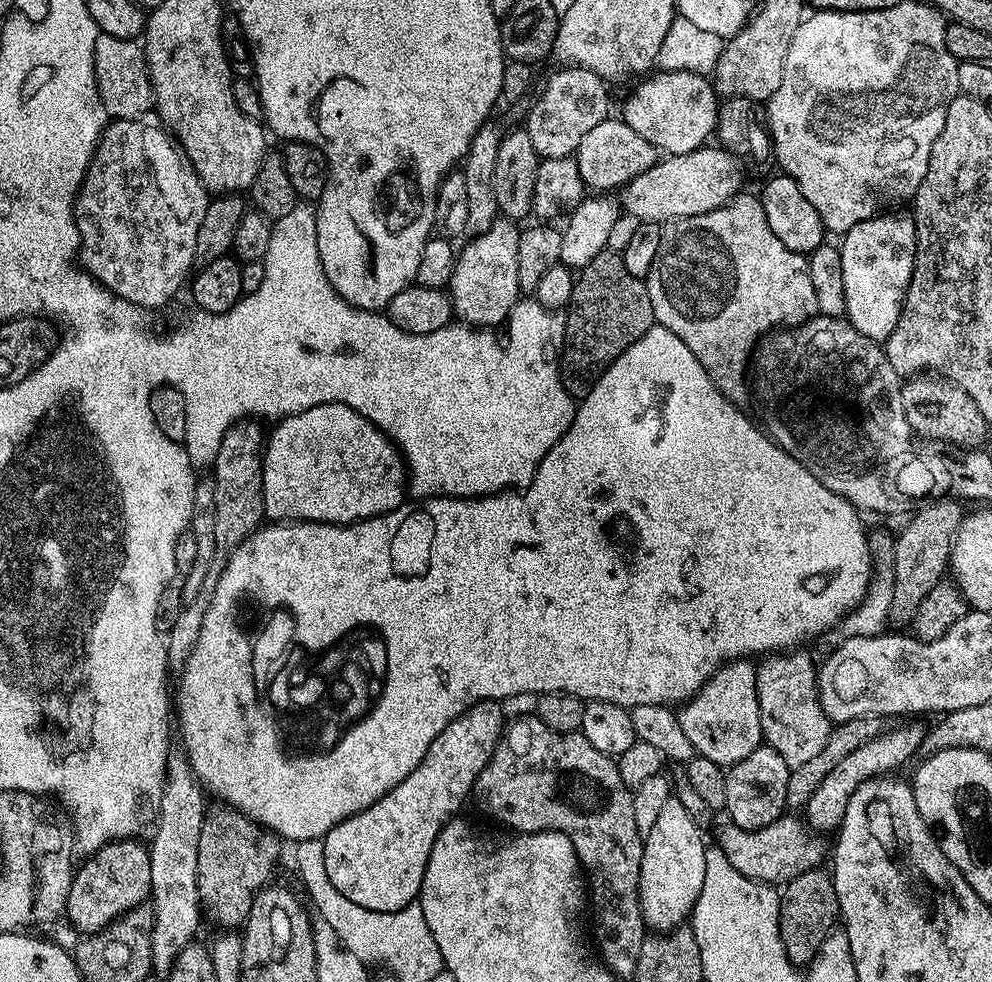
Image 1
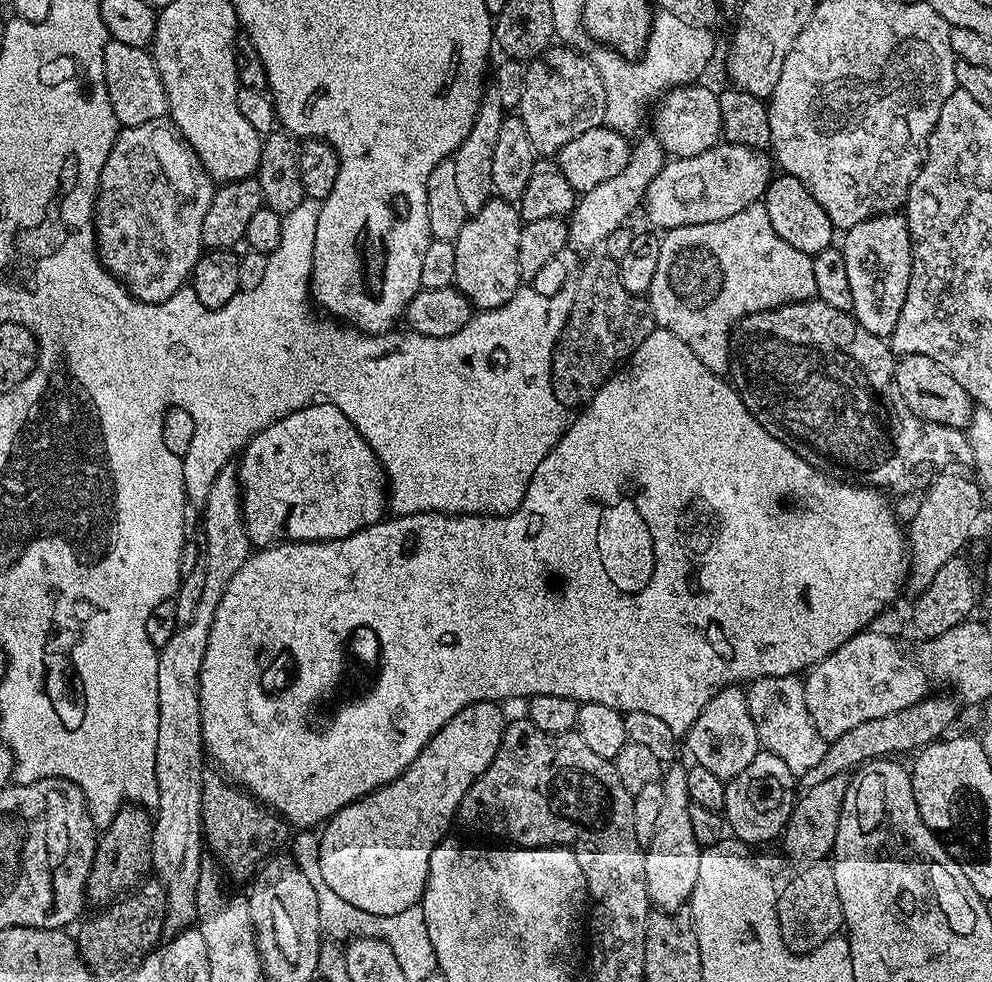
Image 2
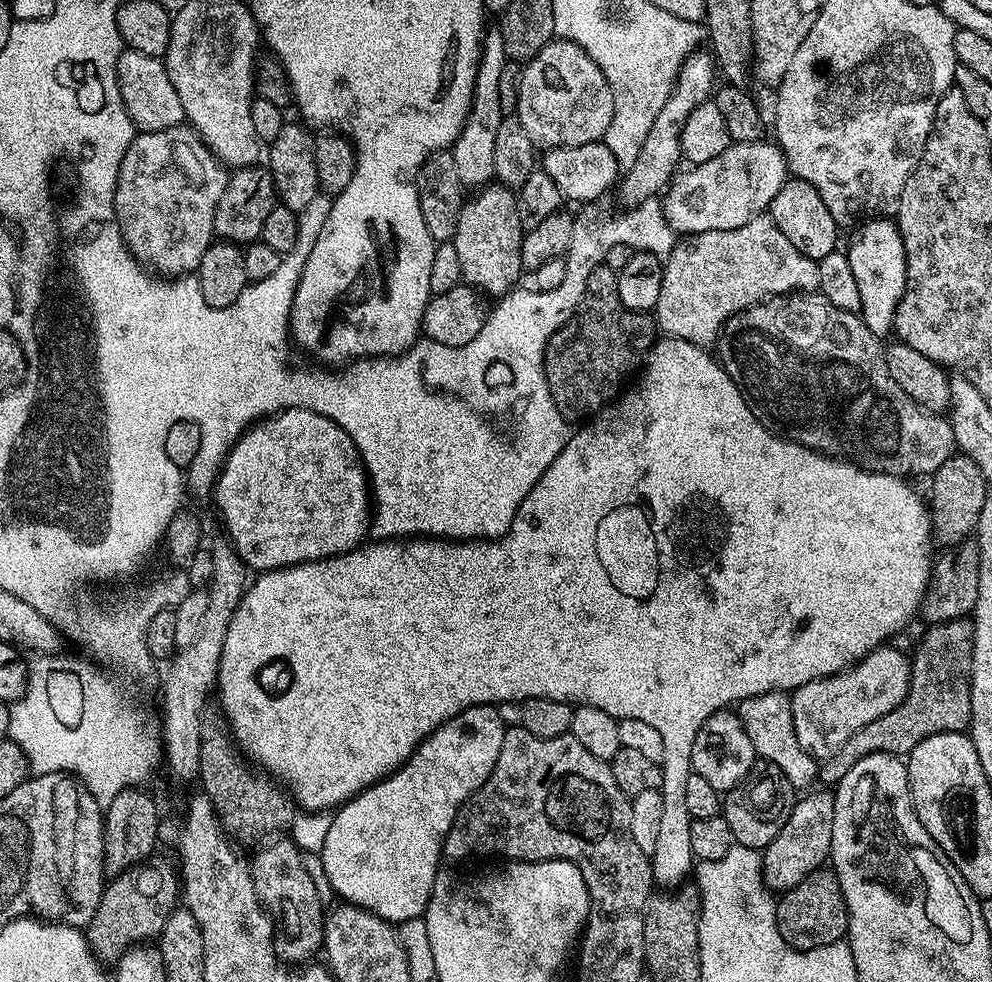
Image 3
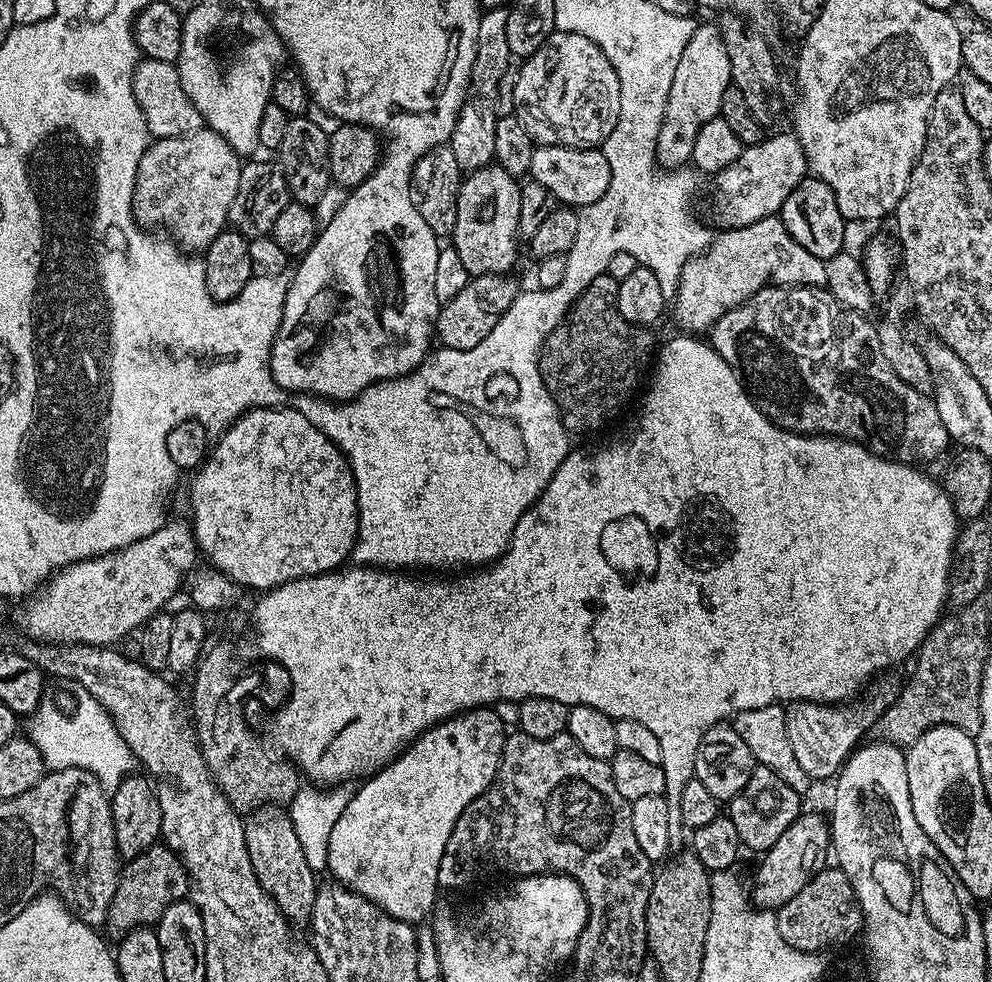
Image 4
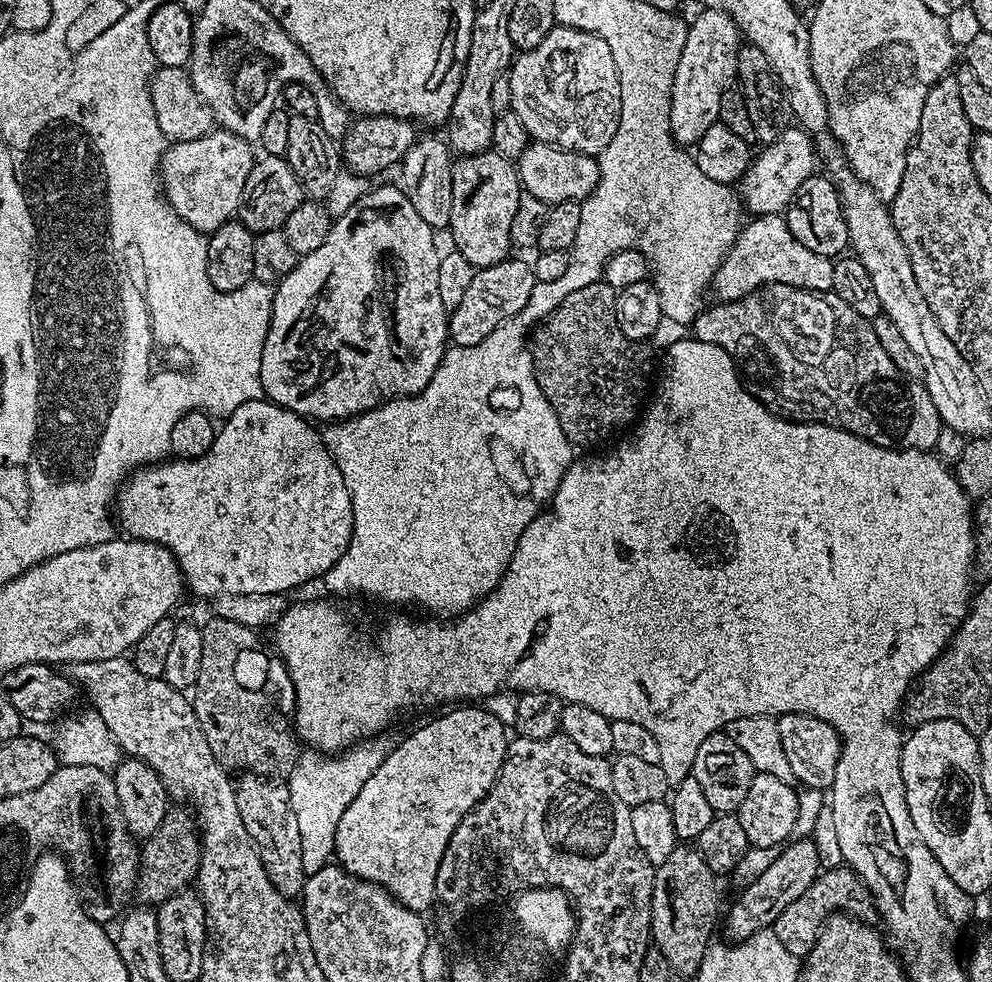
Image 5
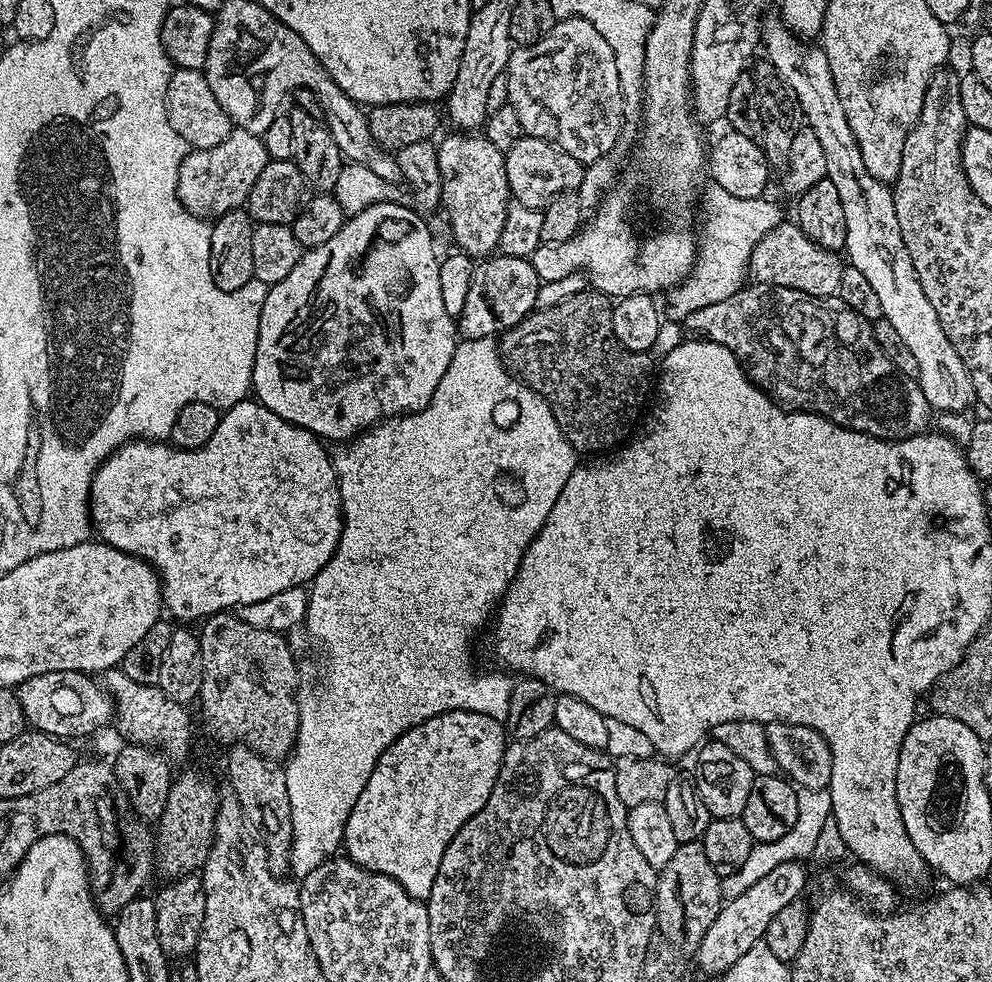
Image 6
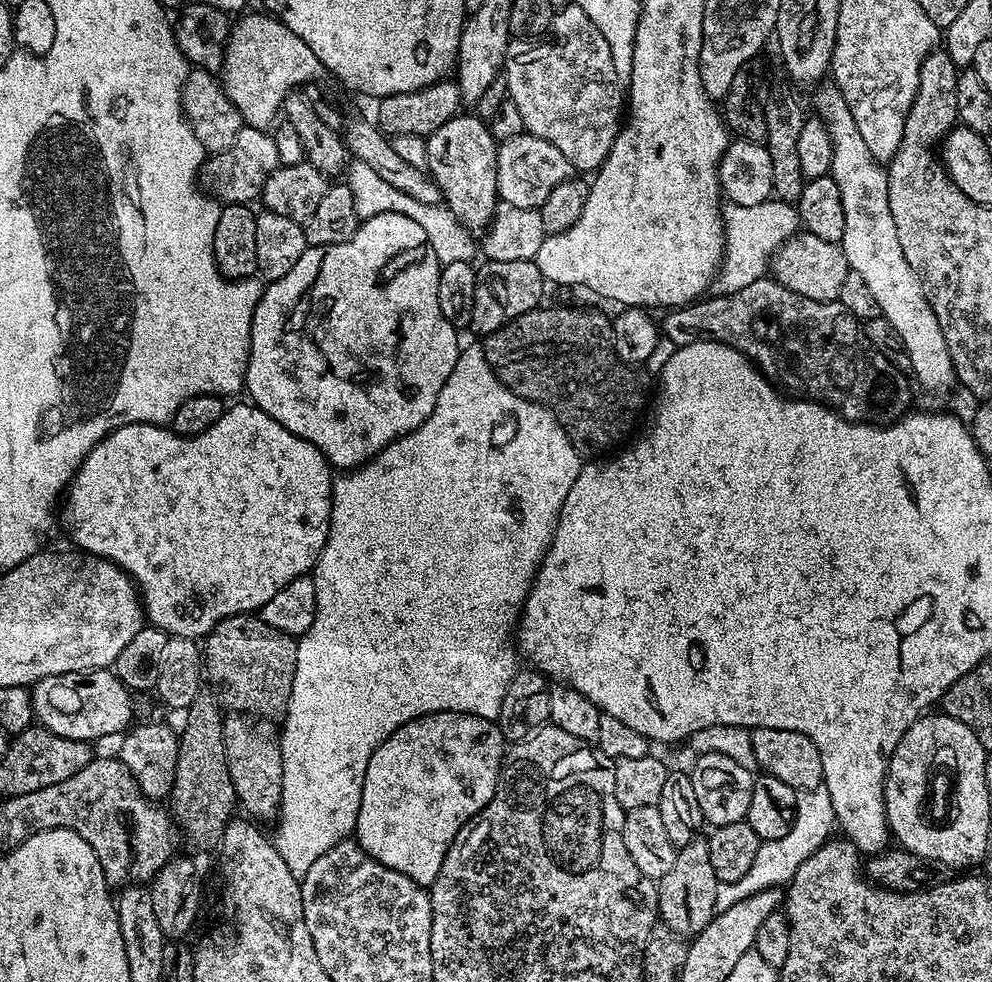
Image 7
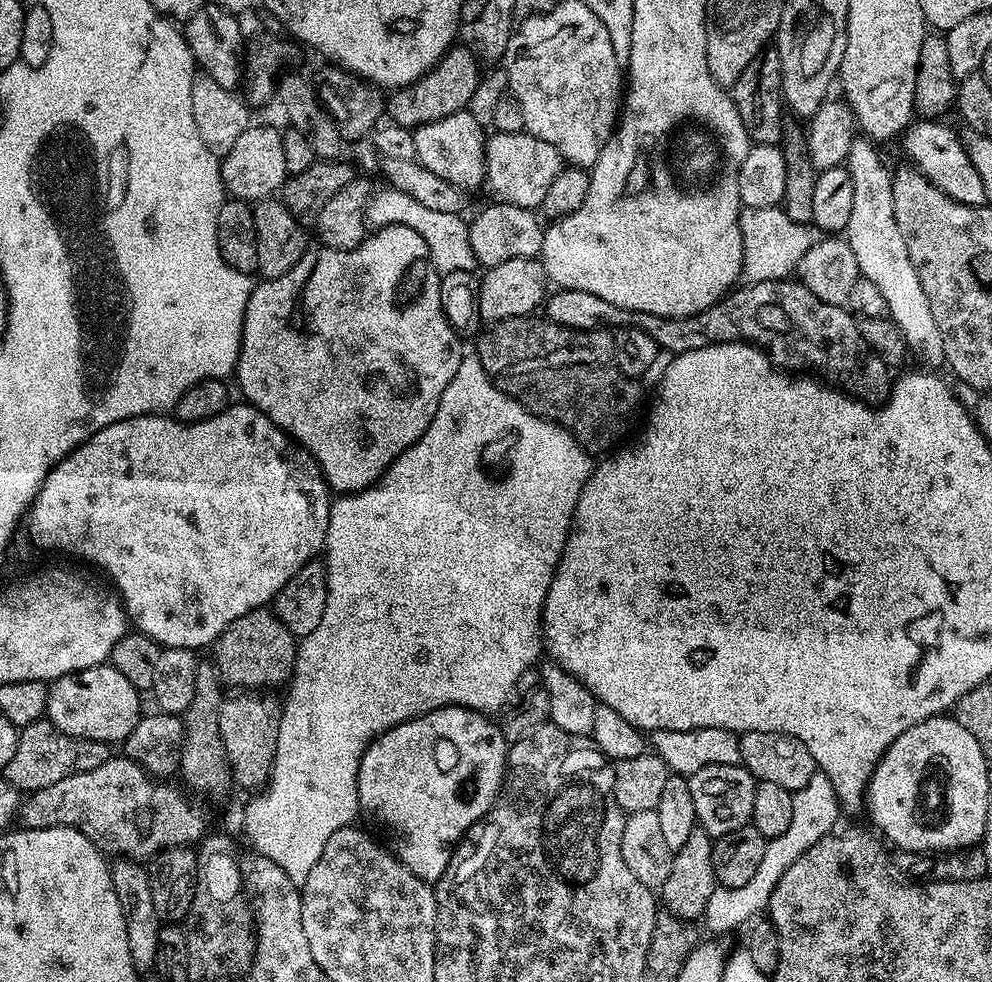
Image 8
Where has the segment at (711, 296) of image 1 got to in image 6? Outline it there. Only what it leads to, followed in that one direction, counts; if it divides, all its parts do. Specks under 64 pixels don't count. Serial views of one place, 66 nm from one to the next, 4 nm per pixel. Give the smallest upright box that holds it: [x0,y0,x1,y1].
[748,222,845,296]

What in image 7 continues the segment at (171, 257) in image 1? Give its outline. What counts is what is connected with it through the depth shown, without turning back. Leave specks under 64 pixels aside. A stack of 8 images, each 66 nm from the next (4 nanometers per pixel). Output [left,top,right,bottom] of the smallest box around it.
[202,126,281,205]

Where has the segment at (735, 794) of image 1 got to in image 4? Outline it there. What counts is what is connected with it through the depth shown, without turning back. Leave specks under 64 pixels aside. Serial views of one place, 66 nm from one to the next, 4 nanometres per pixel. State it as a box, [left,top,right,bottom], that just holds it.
[726,767,801,854]

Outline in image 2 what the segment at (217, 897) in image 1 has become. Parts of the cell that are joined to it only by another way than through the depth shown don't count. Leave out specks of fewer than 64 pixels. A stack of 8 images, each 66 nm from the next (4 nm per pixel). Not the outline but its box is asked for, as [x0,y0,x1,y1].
[202,775,286,881]

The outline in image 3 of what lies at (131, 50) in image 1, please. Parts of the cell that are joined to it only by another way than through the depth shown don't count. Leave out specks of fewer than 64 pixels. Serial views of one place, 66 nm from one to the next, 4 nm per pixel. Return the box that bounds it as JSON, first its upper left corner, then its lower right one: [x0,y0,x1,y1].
[116,50,185,133]

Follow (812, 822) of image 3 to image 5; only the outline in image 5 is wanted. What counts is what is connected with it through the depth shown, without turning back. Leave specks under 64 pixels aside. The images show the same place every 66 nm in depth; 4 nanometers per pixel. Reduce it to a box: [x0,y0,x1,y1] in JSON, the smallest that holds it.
[728,838,822,942]

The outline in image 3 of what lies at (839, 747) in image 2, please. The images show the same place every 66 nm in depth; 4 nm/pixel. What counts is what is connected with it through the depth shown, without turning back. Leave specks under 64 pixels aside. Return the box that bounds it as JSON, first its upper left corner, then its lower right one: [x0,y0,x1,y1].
[818,619,972,785]

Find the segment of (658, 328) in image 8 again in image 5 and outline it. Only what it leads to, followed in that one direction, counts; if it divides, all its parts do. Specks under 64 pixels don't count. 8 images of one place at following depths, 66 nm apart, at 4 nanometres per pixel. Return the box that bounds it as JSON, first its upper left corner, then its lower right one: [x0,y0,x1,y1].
[694,284,942,452]

